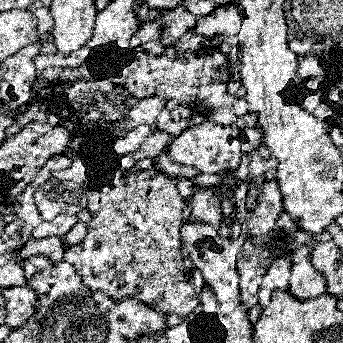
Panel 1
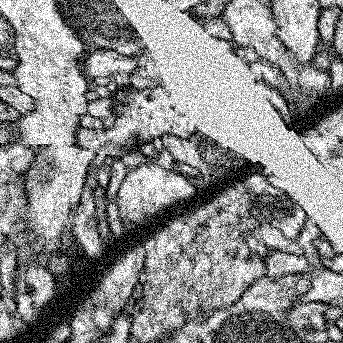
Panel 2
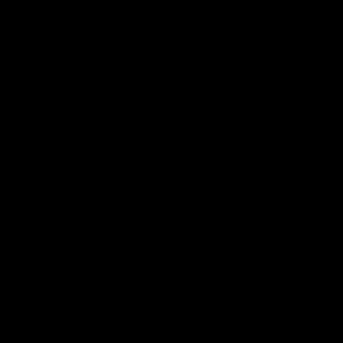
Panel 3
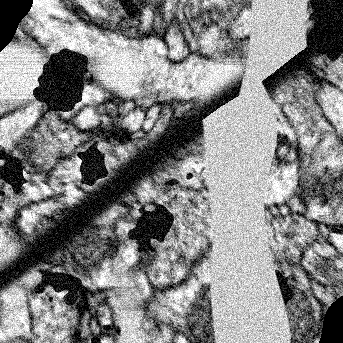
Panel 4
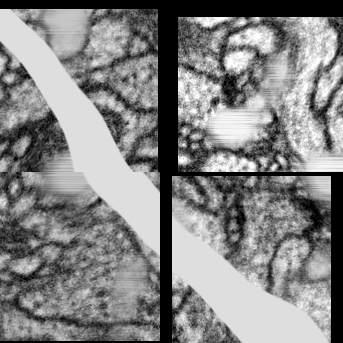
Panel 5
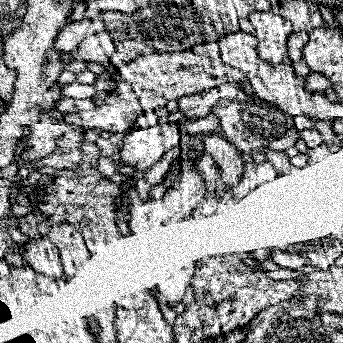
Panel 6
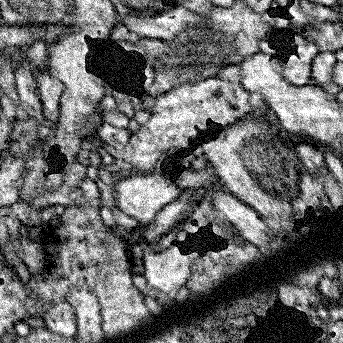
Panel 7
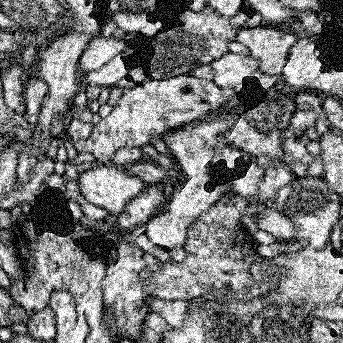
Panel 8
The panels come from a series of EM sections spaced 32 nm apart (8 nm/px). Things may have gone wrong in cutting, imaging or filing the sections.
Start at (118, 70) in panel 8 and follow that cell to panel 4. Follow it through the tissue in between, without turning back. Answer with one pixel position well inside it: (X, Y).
(87, 121)

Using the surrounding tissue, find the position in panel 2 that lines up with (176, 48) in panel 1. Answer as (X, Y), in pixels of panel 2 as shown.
(154, 86)

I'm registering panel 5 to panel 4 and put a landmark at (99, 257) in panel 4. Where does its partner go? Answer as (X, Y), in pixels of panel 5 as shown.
(8, 248)

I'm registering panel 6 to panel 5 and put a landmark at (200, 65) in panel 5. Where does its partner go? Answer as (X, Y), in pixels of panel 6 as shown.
(142, 48)

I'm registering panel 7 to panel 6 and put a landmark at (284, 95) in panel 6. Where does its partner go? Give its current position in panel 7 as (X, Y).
(313, 117)

